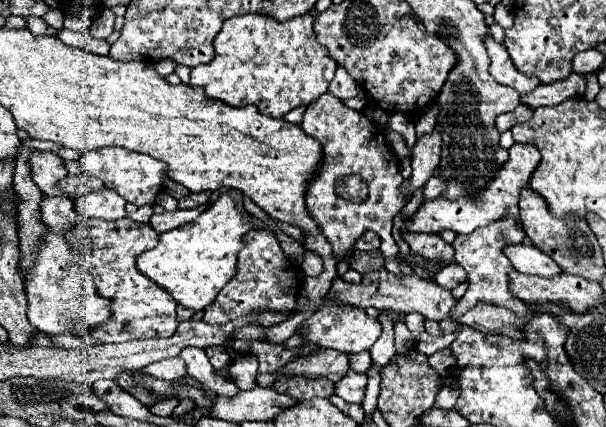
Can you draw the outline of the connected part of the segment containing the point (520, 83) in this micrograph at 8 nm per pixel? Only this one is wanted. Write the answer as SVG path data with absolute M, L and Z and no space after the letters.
M485 36L485 46L491 58L491 76L505 86L515 88L519 94L531 92L533 88L537 88L541 82L535 76L525 76L523 72L517 72L513 60L509 58L509 54L505 52L505 48L501 44L497 44L491 36Z

